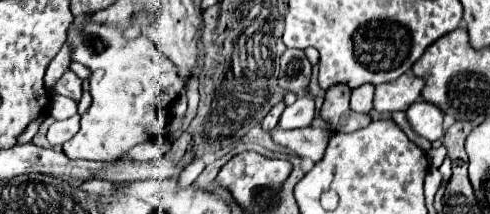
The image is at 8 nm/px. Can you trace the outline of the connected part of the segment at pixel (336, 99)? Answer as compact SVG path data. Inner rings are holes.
M331 87L325 95L325 103L319 111L319 117L327 123L331 131L339 133L351 133L355 129L363 129L371 123L369 115L353 113L349 109L349 87Z

